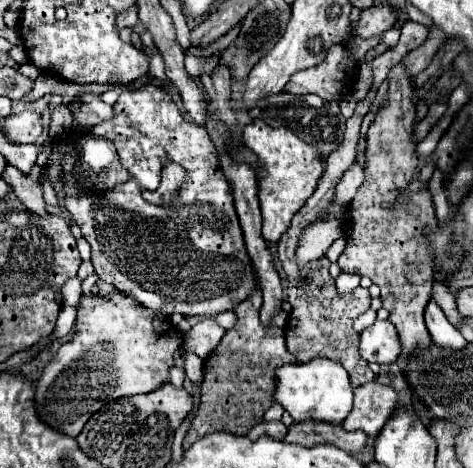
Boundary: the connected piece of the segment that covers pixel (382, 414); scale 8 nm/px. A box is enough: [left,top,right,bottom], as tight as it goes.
[343,383,397,437]

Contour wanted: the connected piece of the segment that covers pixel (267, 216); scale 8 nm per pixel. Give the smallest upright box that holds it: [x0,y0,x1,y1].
[243,119,323,243]

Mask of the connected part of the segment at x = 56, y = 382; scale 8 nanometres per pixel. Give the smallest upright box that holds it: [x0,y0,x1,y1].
[35,293,181,437]

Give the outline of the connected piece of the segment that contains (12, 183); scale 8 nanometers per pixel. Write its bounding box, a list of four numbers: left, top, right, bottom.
[1,165,47,215]

